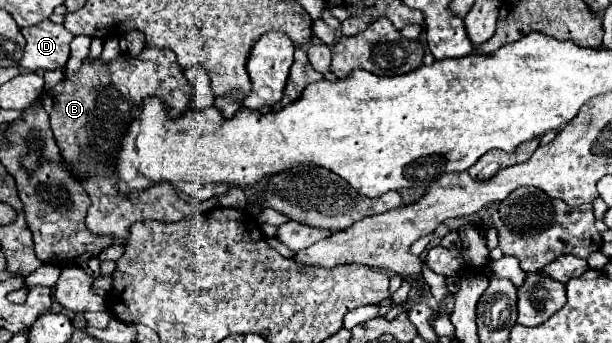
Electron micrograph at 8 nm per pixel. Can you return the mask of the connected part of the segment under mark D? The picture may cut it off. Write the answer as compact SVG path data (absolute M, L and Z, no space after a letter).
M42 20L40 24L34 24L30 28L22 28L22 34L26 38L26 50L22 60L18 62L22 68L36 72L40 70L58 70L66 68L66 62L70 58L70 40L74 38L62 24L54 24L52 20Z

